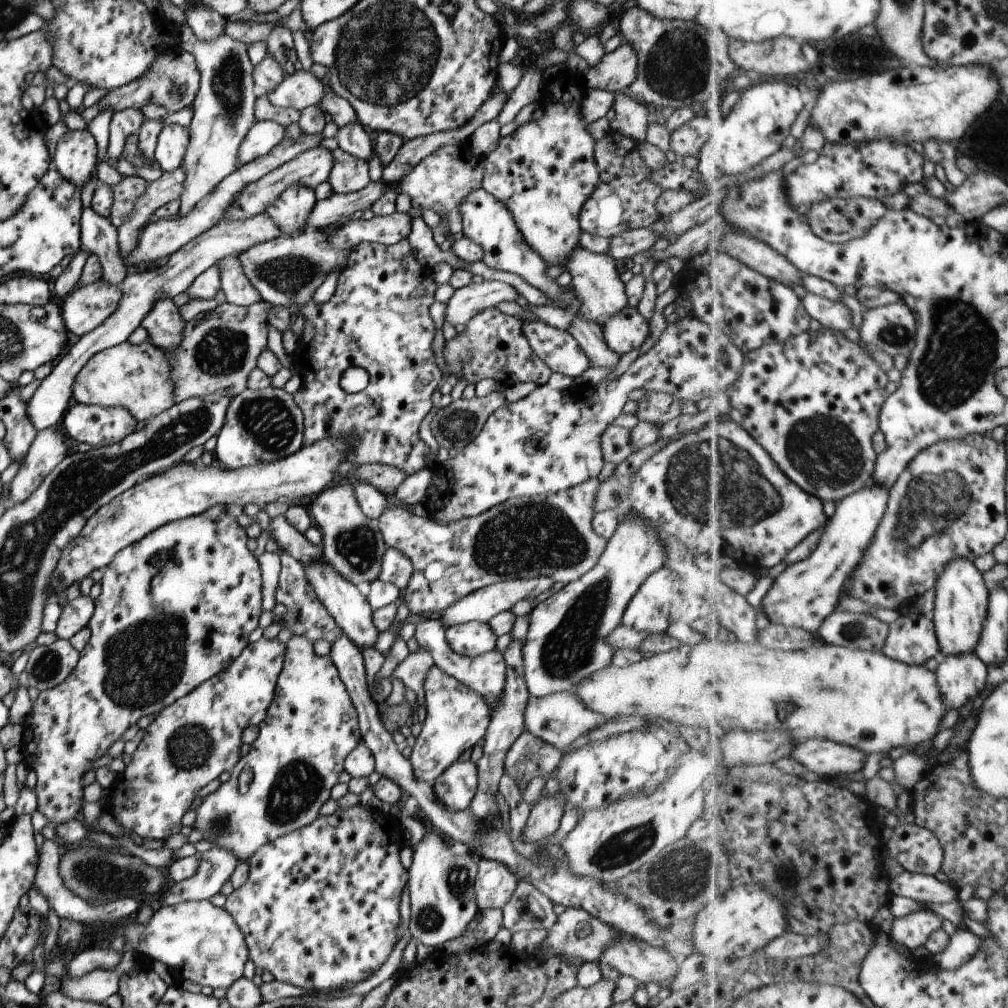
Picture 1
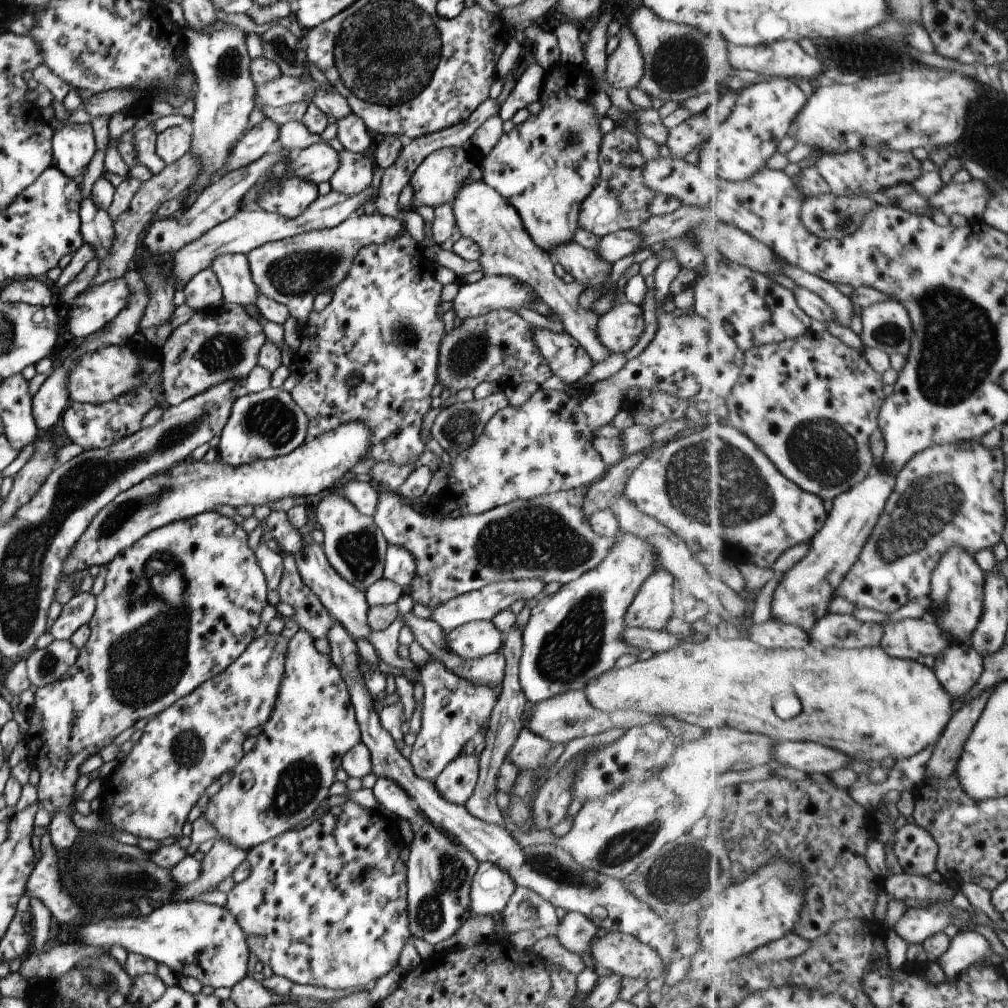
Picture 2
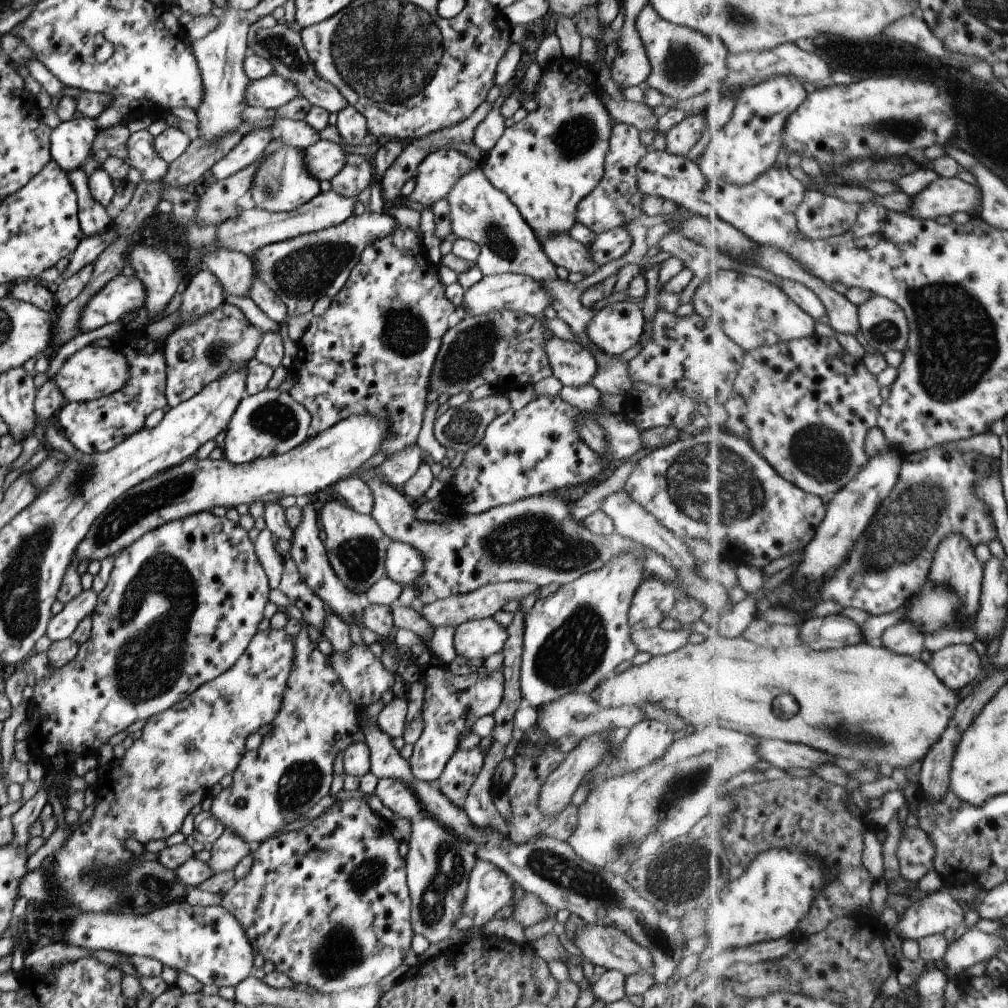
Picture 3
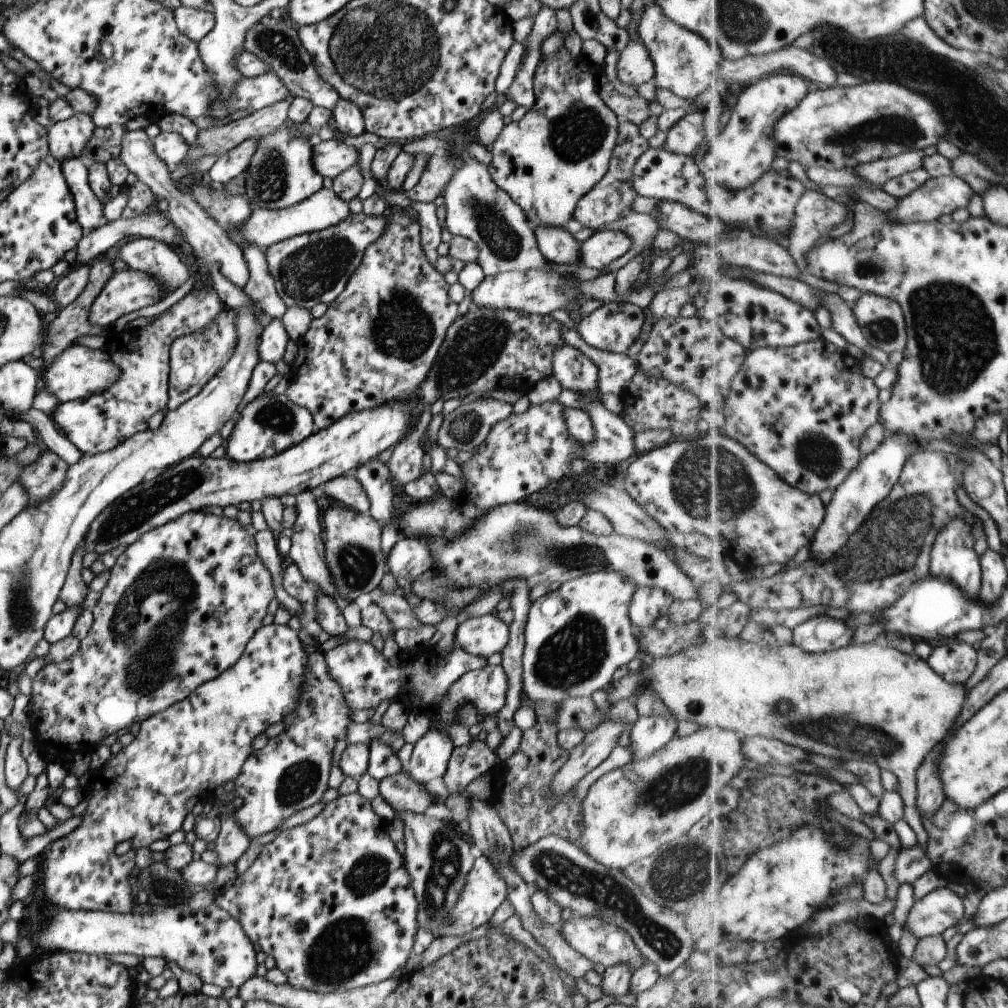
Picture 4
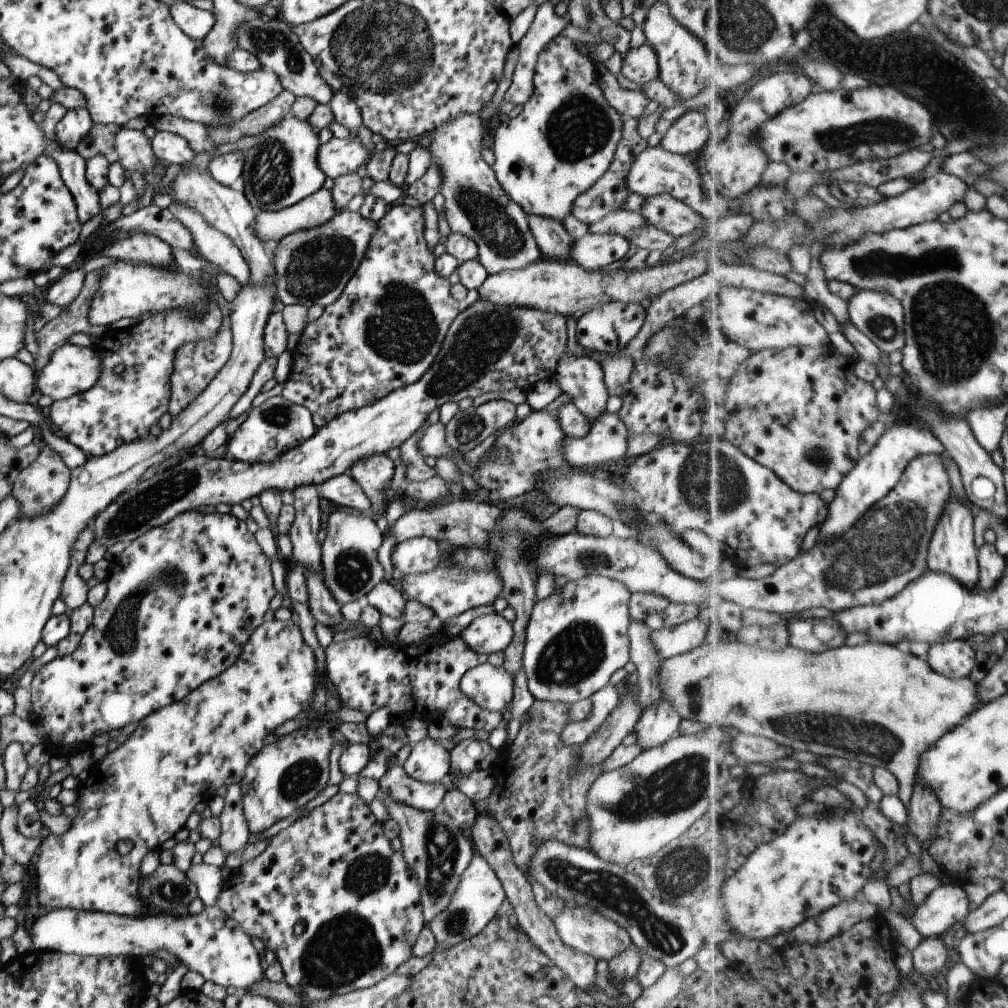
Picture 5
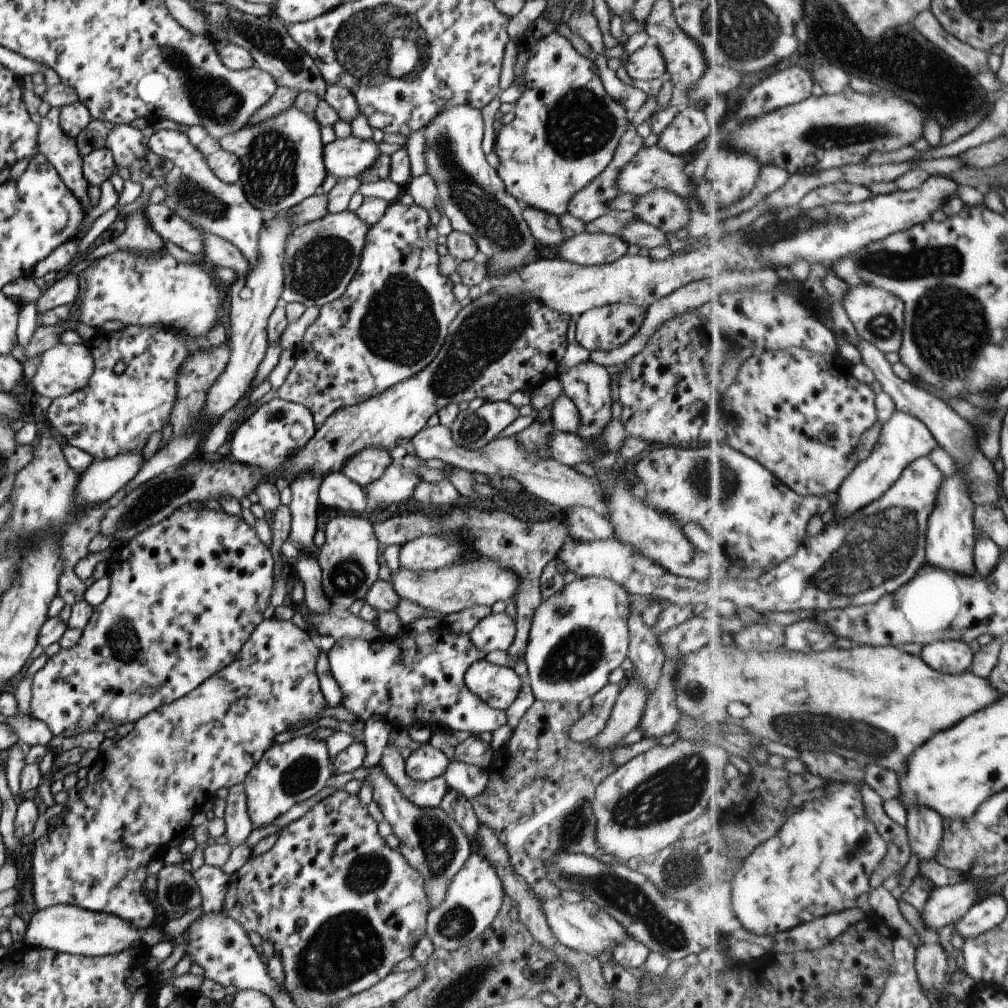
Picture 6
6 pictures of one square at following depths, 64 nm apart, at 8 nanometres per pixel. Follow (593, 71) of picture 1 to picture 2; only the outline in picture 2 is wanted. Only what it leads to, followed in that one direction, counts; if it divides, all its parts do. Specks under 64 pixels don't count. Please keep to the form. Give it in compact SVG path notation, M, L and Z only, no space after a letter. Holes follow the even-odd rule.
M624 24L619 30L619 45L607 56L608 83L618 89L638 87L645 74L645 60L632 30Z

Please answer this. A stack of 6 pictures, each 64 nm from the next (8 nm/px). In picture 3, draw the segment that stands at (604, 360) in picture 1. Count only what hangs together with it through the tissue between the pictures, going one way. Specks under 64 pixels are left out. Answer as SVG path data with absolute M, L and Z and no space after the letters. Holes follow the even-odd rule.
M478 166L456 178L445 200L449 205L451 232L457 237L469 239L481 249L476 265L482 275L517 273L541 281L543 288L552 298L551 307L558 313L557 318L566 322L572 332L576 333L585 344L585 347L595 353L600 350L589 342L586 335L586 326L598 311L582 305L580 298L583 295L582 292L584 293L589 287L616 274L628 264L642 264L644 256L652 246L659 244L666 234L676 231L676 226L672 224L673 212L655 216L648 216L644 213L636 217L624 226L633 240L629 251L616 260L596 267L595 272L581 282L572 284L558 278L557 268L546 257L536 234L530 229L523 215L510 201L510 198L490 183L484 170L482 170L482 166Z

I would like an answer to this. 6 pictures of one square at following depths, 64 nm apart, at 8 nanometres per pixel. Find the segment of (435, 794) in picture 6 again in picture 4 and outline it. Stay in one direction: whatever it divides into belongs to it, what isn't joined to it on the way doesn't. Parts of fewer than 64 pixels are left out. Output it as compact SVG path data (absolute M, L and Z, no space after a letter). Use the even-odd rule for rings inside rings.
M405 772L384 777L379 781L378 791L396 812L422 814L434 804L432 793L428 792L424 783L414 780Z

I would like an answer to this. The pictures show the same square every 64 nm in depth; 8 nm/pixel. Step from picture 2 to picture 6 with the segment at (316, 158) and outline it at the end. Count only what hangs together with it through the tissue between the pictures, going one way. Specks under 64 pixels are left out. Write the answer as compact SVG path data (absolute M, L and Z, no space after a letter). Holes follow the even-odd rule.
M350 135L345 139L335 139L324 146L324 168L332 176L359 177L362 172L372 166L380 156L380 146L370 140L360 140L357 136Z

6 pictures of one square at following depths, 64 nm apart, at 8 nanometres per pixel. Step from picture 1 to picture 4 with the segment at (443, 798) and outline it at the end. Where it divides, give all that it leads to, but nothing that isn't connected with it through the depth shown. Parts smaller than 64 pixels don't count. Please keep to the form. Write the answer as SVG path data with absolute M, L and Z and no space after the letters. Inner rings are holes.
M477 740L454 747L447 771L443 774L449 794L464 795L466 786L487 770L491 770L496 762L498 762L496 751L491 750L484 741Z

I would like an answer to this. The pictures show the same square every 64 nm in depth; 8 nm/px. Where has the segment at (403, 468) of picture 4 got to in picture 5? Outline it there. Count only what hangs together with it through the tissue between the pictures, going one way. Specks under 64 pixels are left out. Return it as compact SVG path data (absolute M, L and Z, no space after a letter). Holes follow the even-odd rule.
M427 420L406 440L406 442L402 442L400 446L398 446L400 450L400 464L404 464L406 466L405 473L405 482L409 483L412 481L424 481L430 480L430 478L434 478L436 476L436 470L434 467L428 466L424 461L424 456L422 452L420 452L420 448L418 448L418 442L420 442L420 438L424 436L424 432L428 428Z

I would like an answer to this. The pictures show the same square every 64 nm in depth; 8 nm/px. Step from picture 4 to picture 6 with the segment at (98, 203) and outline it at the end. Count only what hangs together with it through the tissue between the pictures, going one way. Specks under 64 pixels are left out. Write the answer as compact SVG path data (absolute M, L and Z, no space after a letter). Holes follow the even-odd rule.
M52 107L42 117L38 133L38 153L56 168L62 182L78 198L87 215L94 206L88 198L89 182L83 174L83 156L78 152L77 141L62 132L59 123L60 108Z

